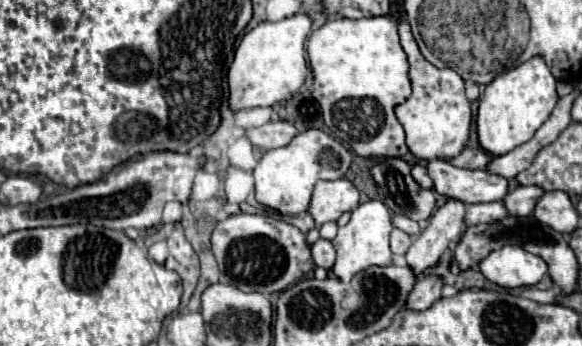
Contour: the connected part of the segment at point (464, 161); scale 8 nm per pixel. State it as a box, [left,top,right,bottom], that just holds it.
[450,147,494,169]

